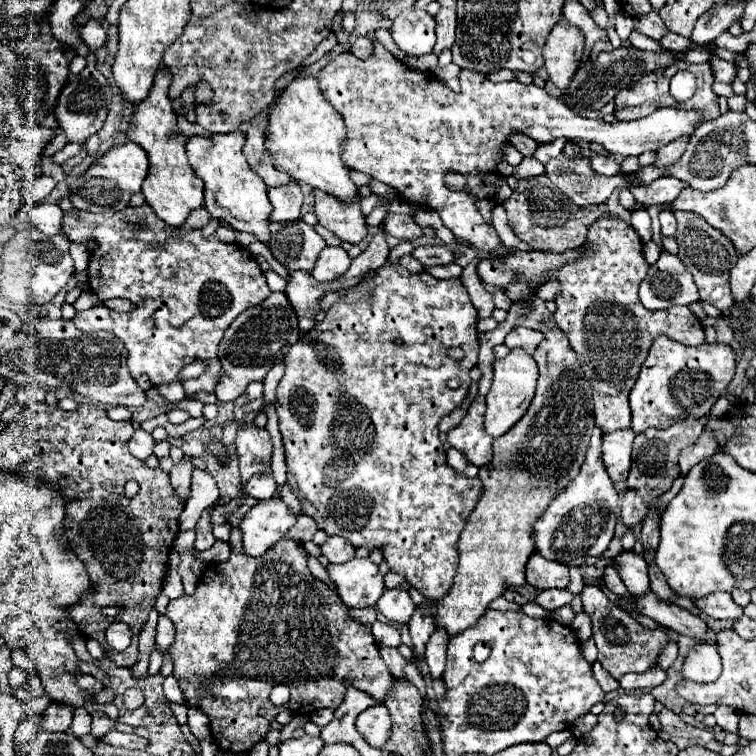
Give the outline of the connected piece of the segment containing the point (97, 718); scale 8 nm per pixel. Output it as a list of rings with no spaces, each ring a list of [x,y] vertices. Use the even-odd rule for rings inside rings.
[[[95,710],[93,712],[93,724],[91,724],[91,734],[93,736],[97,736],[97,738],[101,738],[103,734],[107,734],[113,726],[111,726],[113,722],[109,720],[109,716],[105,714],[105,712],[101,712],[101,710]]]

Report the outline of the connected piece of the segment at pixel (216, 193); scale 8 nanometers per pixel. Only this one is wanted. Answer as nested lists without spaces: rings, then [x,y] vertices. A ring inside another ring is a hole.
[[[241,130],[227,134],[199,136],[193,134],[187,138],[187,158],[195,174],[205,182],[205,210],[219,220],[227,220],[235,230],[253,232],[265,244],[269,244],[269,224],[267,216],[273,206],[267,198],[267,186],[263,180],[251,172],[243,156],[245,134]]]

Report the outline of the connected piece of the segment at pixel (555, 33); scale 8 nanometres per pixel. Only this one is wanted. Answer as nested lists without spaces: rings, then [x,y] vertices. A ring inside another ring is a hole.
[[[559,22],[547,36],[543,58],[543,68],[547,70],[551,82],[559,88],[561,98],[567,98],[567,84],[581,62],[583,54],[583,32],[569,22]]]

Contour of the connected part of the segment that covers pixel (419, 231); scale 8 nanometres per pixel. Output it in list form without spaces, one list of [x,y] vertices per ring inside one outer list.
[[[385,214],[383,226],[387,228],[385,232],[399,238],[399,240],[419,240],[423,238],[423,228],[415,224],[413,216],[409,214]]]

